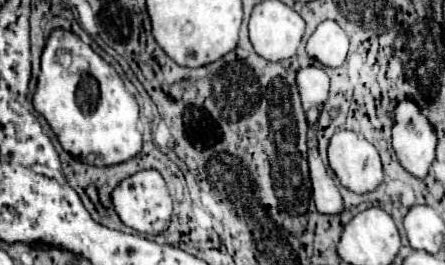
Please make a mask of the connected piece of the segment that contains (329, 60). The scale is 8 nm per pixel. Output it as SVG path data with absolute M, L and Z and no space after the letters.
M322 21L310 35L306 53L326 67L340 67L348 53L348 35L336 21Z

